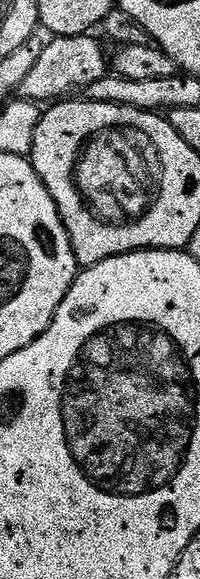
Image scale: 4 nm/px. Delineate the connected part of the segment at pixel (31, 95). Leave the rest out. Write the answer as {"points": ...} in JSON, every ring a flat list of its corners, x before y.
{"points":[[86,34,84,36,53,36,48,41,35,61,35,66,27,70,27,78,23,78,19,85,19,96,23,100,36,100,38,102,57,102,62,98,68,97,76,88,88,90,95,82,99,82,107,75,107,52,105,56,106,45,100,39,96,40,96,35]]}

